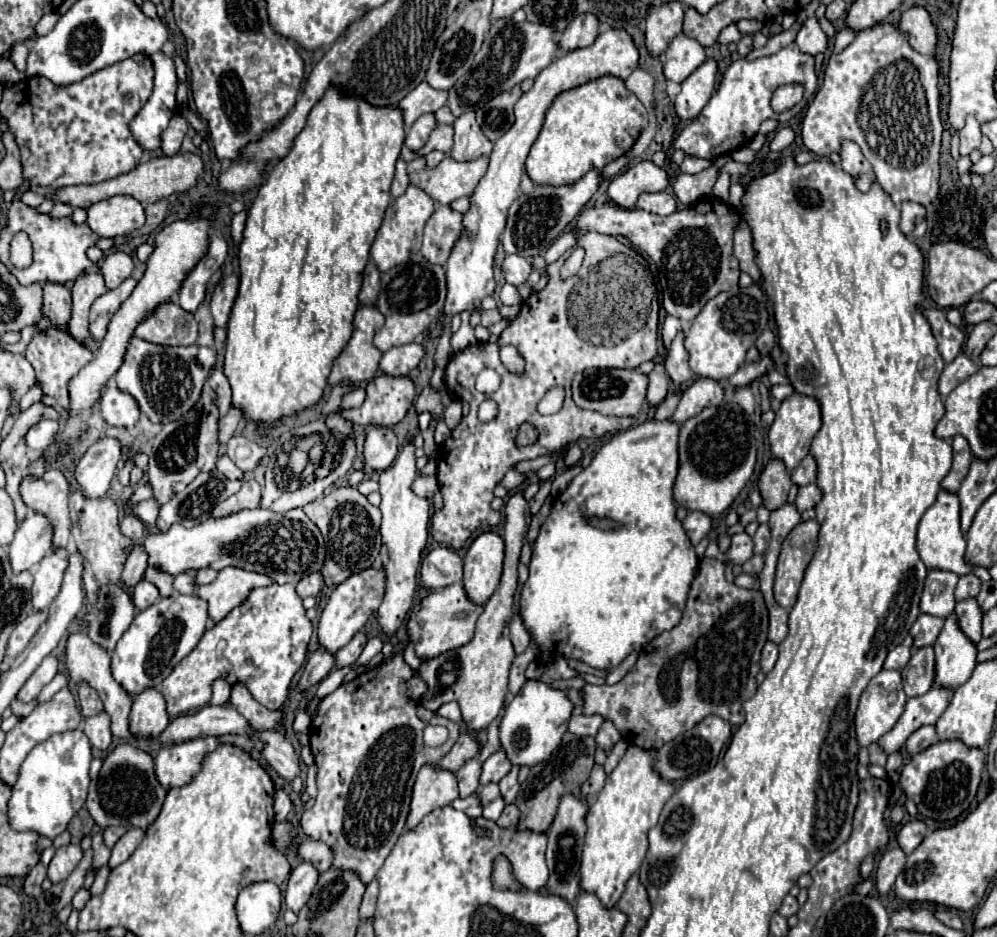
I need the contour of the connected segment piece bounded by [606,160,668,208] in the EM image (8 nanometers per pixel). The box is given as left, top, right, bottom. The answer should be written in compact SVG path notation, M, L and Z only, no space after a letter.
M650 160L638 162L628 172L616 176L608 186L608 200L622 208L634 208L636 200L644 192L662 192L668 186L664 168L658 168Z

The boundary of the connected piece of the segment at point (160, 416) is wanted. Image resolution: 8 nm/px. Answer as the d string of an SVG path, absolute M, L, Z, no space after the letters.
M134 336L130 340L124 364L116 374L116 384L120 392L128 392L136 400L140 412L148 416L150 422L168 424L194 408L196 400L200 400L200 392L214 366L216 366L216 350L212 348L158 346Z

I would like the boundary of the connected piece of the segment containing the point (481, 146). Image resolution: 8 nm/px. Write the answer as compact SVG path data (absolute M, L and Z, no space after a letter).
M474 112L462 114L454 122L454 146L450 156L458 162L476 160L480 156L488 156L492 150L492 142L482 134Z

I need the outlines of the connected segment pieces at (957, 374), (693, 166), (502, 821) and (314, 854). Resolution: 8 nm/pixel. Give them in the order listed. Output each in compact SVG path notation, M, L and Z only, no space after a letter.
M962 352L952 364L946 364L946 368L940 376L940 384L938 384L940 396L946 398L960 382L964 382L974 372L978 372L978 368L980 368L980 360L972 360L970 356L966 356Z
M686 156L684 162L680 164L680 170L684 174L698 174L702 170L710 168L710 162L708 160L702 160L702 158L692 158L692 156Z
M510 804L510 806L506 806L504 808L504 812L502 812L502 816L498 818L498 826L500 828L508 828L508 826L516 826L518 824L518 818L520 818L520 810L514 806L514 804Z
M302 840L302 842L298 844L296 854L298 854L302 860L310 862L320 874L326 872L326 870L332 866L332 860L334 860L332 850L330 850L324 842L314 842L314 840Z

